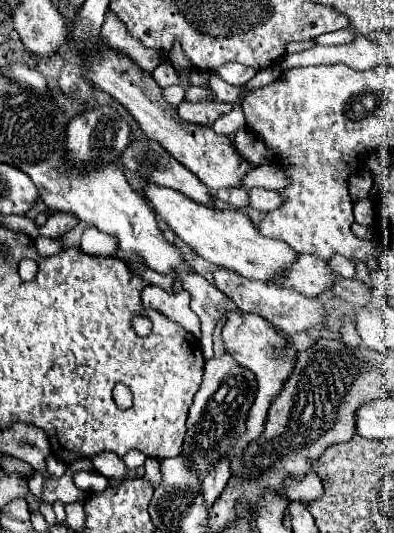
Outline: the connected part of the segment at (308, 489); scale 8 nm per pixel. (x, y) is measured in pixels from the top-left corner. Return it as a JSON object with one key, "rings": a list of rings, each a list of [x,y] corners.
{"rings":[[[308,473],[298,481],[286,479],[286,495],[290,501],[298,501],[298,503],[310,503],[312,499],[320,499],[322,495],[322,483],[318,479],[318,475]]]}

